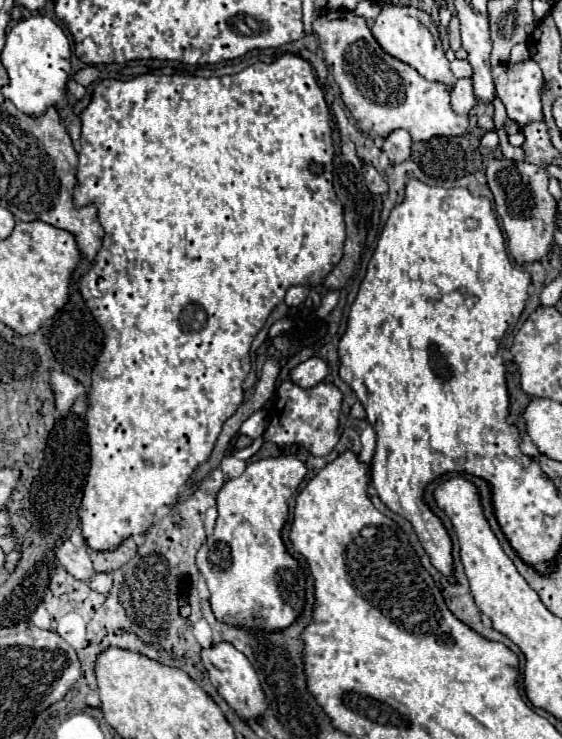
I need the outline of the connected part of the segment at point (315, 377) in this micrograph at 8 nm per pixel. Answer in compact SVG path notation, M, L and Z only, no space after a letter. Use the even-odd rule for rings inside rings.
M312 356L312 358L300 362L298 366L294 366L290 370L292 382L296 386L300 386L300 388L312 388L312 386L316 386L318 382L322 382L326 378L326 374L328 374L328 366L318 356Z

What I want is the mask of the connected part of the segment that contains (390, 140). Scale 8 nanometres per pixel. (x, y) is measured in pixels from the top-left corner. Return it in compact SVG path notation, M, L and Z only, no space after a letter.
M396 130L382 142L382 150L388 154L388 158L394 164L402 164L404 160L410 158L410 134L406 130Z

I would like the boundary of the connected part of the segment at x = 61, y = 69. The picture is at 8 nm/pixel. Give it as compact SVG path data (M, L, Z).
M30 16L20 20L6 36L2 64L8 72L8 84L2 94L28 116L42 116L50 106L66 106L66 82L70 76L70 42L64 30L48 16Z

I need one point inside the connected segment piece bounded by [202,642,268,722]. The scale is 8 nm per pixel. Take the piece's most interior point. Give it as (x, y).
(231, 674)

